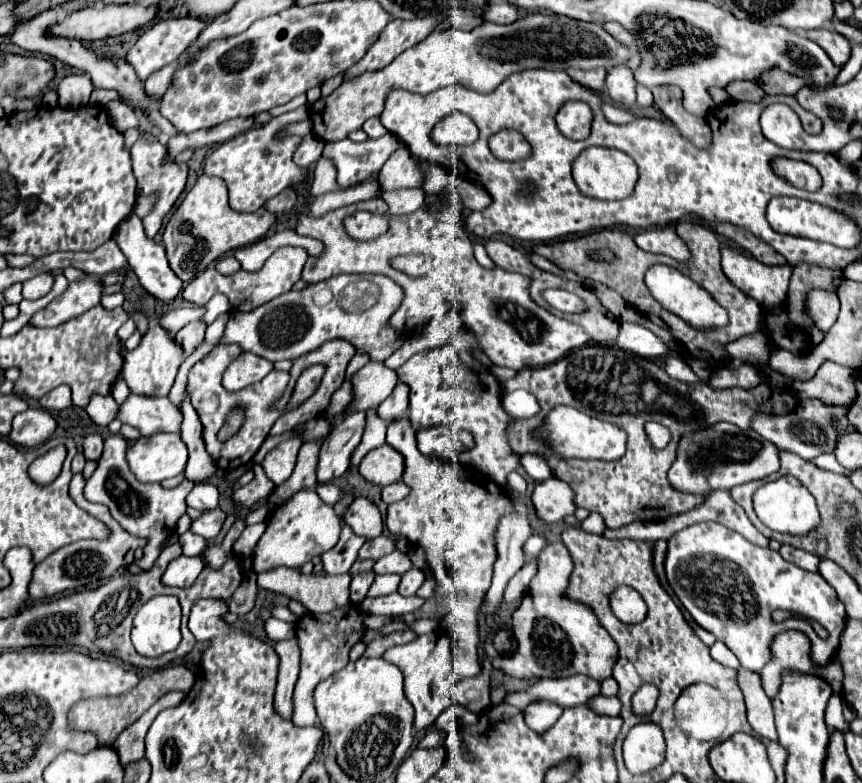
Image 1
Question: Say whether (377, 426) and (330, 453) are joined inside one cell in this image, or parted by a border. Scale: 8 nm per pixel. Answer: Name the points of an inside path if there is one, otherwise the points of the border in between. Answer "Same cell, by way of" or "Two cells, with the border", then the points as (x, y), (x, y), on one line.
Two cells, with the border (350, 467), (350, 459), (352, 458), (352, 453), (356, 450), (356, 447), (359, 445), (362, 435), (364, 434), (365, 424), (367, 421), (366, 411)

